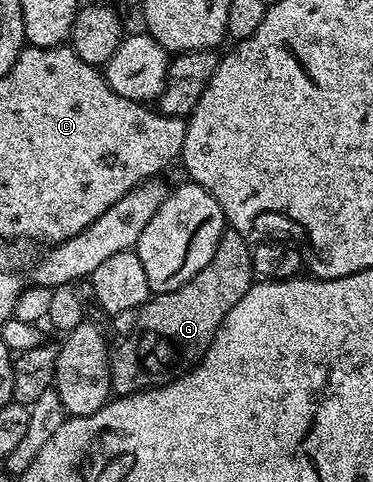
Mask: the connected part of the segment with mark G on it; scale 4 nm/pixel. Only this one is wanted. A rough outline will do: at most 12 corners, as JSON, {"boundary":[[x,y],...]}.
{"boundary":[[251,245],[154,294],[111,353],[112,394],[194,369],[253,288]]}

